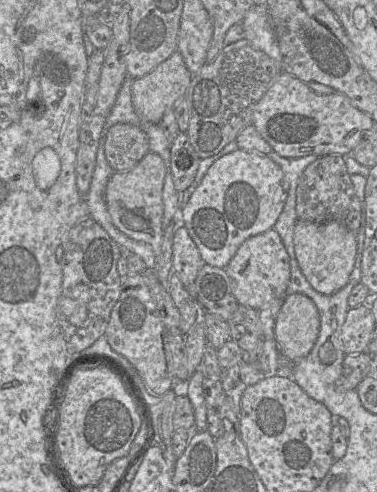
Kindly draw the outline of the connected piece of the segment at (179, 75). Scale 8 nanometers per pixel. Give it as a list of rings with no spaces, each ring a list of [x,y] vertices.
[[[178,51],[174,52],[150,73],[133,80],[131,92],[136,114],[144,122],[159,124],[164,113],[185,96],[192,77],[193,74],[186,67],[182,55]]]

